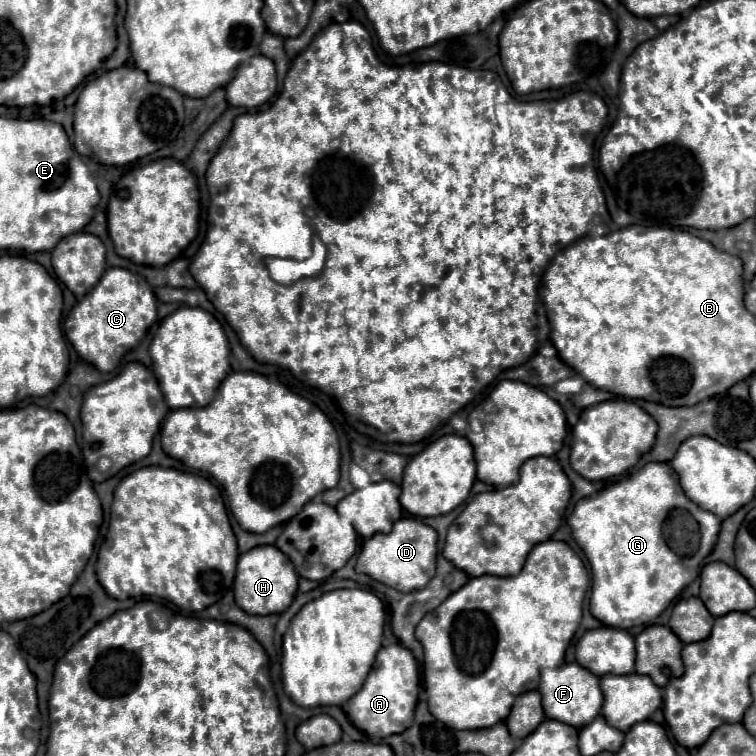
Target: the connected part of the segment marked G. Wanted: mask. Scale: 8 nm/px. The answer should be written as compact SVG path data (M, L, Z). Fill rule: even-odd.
M649 462L629 478L613 482L593 496L581 498L567 518L567 524L591 564L591 614L605 626L623 630L651 624L681 590L699 576L701 564L713 550L721 528L721 520L715 514L687 500L675 470L663 462Z

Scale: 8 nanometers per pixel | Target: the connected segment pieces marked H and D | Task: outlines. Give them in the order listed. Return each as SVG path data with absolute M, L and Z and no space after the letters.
M257 546L245 554L241 554L237 562L237 574L235 574L235 602L241 610L247 614L267 616L267 614L281 614L291 604L295 592L297 592L297 574L295 568L291 568L291 560L279 552L275 546Z
M401 518L393 524L393 530L389 534L375 534L364 540L355 570L399 592L413 592L425 588L427 582L435 576L435 560L437 532L415 518Z

